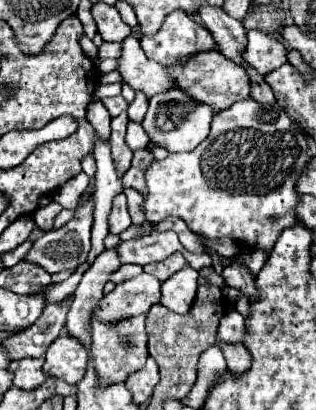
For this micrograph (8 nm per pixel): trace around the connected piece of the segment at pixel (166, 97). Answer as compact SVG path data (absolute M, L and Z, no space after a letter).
M169 89L165 93L153 95L149 99L149 111L143 119L143 129L149 135L149 141L153 145L165 147L167 151L193 151L207 135L209 135L209 125L213 119L213 111L205 105L197 105L189 95L185 95L181 89Z

